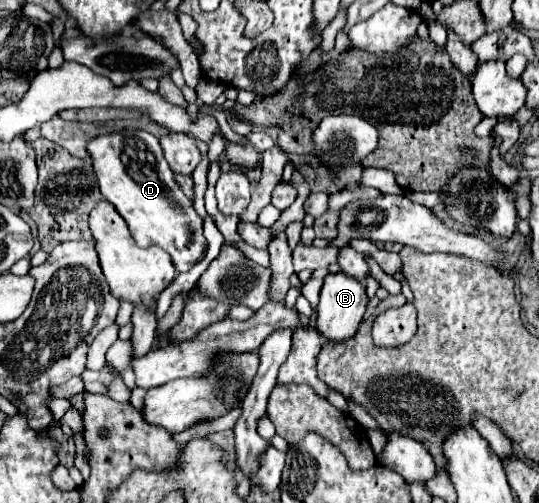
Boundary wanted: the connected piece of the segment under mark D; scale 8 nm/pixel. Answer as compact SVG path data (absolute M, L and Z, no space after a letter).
M124 128L112 134L100 134L88 142L88 154L98 178L102 196L114 204L118 214L130 226L138 246L156 244L164 248L178 272L188 272L206 254L206 238L202 234L202 220L194 204L184 196L174 180L158 140L144 130Z

